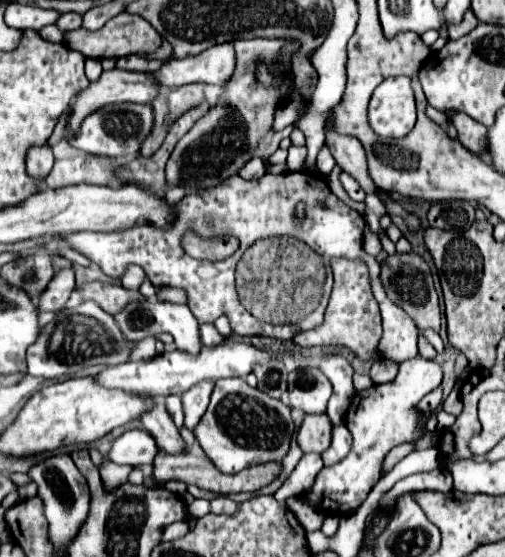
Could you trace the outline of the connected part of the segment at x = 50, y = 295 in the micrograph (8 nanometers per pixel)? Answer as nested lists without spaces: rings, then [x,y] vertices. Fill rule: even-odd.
[[[64,268],[52,278],[48,288],[40,296],[38,312],[60,312],[66,306],[72,290],[74,290],[74,270]]]

